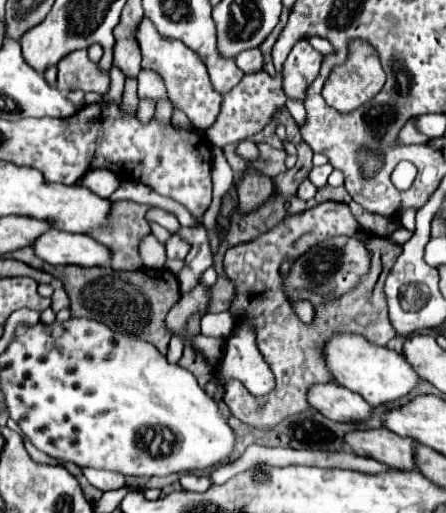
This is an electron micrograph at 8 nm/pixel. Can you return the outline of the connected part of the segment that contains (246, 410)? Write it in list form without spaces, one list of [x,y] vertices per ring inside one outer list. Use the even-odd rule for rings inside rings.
[[[335,200],[319,202],[313,208],[307,208],[297,214],[287,214],[281,224],[267,230],[259,238],[231,246],[225,252],[223,270],[225,270],[227,278],[231,280],[231,284],[237,286],[237,292],[235,292],[235,298],[233,298],[229,310],[233,310],[233,314],[237,314],[237,318],[243,318],[243,320],[249,320],[253,316],[253,320],[257,324],[255,326],[257,348],[277,378],[275,390],[271,394],[267,394],[265,398],[253,398],[238,380],[231,380],[226,384],[223,402],[229,406],[231,414],[245,424],[251,424],[257,428],[269,428],[269,426],[275,426],[277,422],[281,422],[281,418],[287,418],[289,414],[299,414],[301,410],[309,408],[307,398],[305,398],[309,386],[331,380],[331,374],[325,366],[325,358],[321,354],[321,344],[327,342],[331,334],[357,332],[357,334],[363,334],[369,342],[373,342],[377,346],[387,346],[387,342],[391,338],[395,338],[395,328],[391,326],[389,312],[387,312],[387,300],[383,294],[385,278],[377,278],[377,268],[373,268],[373,264],[369,266],[369,272],[359,280],[359,284],[353,290],[345,292],[337,300],[317,306],[311,324],[303,324],[297,318],[297,314],[291,310],[283,290],[281,290],[281,278],[279,278],[281,262],[283,260],[295,262],[311,246],[315,246],[331,236],[359,238],[361,242],[365,242],[365,248],[371,254],[371,262],[377,262],[377,268],[389,268],[389,272],[401,254],[401,246],[397,242],[369,234],[353,218],[349,206],[343,202],[335,202]]]

